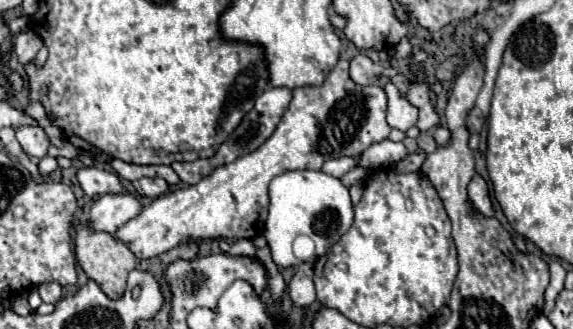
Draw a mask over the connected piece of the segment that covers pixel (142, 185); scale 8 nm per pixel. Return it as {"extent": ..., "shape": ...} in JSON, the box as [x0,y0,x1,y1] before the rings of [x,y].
{"extent":[133,178,169,198],"shape":[[[139,178],[133,182],[137,194],[141,196],[147,196],[147,198],[155,198],[155,196],[161,196],[169,190],[167,182],[163,178]]]}

